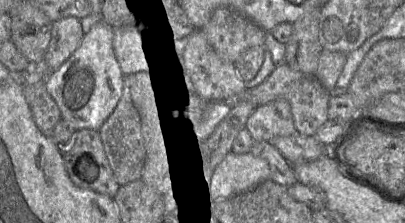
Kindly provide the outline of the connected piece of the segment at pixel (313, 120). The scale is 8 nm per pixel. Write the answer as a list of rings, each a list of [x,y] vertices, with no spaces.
[[[287,63],[275,65],[270,76],[256,88],[245,89],[242,93],[232,96],[225,101],[218,101],[208,105],[210,136],[214,128],[229,114],[231,107],[242,102],[263,105],[276,99],[285,99],[291,106],[294,125],[299,134],[314,136],[317,130],[328,120],[330,92],[321,84],[315,74],[305,74],[291,68]]]

